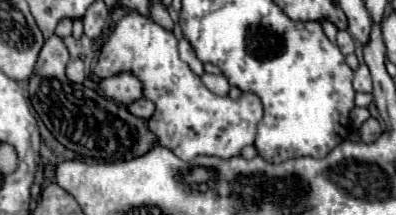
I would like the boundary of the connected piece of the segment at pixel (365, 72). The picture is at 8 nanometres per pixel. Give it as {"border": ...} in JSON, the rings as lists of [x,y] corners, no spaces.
{"border":[[[365,63],[359,65],[359,69],[355,71],[353,89],[363,91],[363,93],[371,93],[371,73],[369,73],[369,67]]]}

